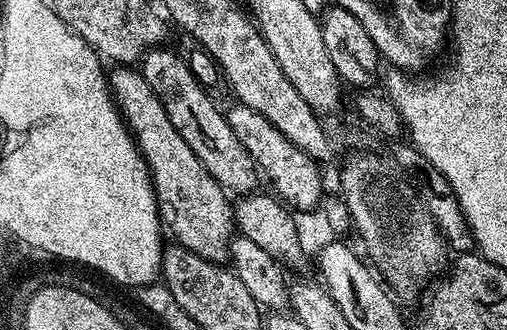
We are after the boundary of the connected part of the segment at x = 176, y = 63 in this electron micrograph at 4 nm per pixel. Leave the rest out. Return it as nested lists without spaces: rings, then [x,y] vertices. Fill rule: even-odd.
[[[165,45],[154,47],[141,56],[141,75],[147,85],[151,85],[155,97],[159,97],[163,109],[167,109],[167,117],[171,117],[171,125],[175,125],[179,137],[183,137],[183,141],[191,145],[191,153],[203,161],[203,169],[207,169],[207,173],[211,173],[211,177],[215,177],[215,181],[226,192],[237,197],[250,194],[258,186],[257,175],[259,179],[259,171],[253,159],[247,149],[243,149],[239,137],[235,137],[231,125],[227,125],[224,110],[213,104],[209,96],[212,94],[201,86],[195,73],[191,73],[187,61],[176,50],[168,51],[167,48]]]

